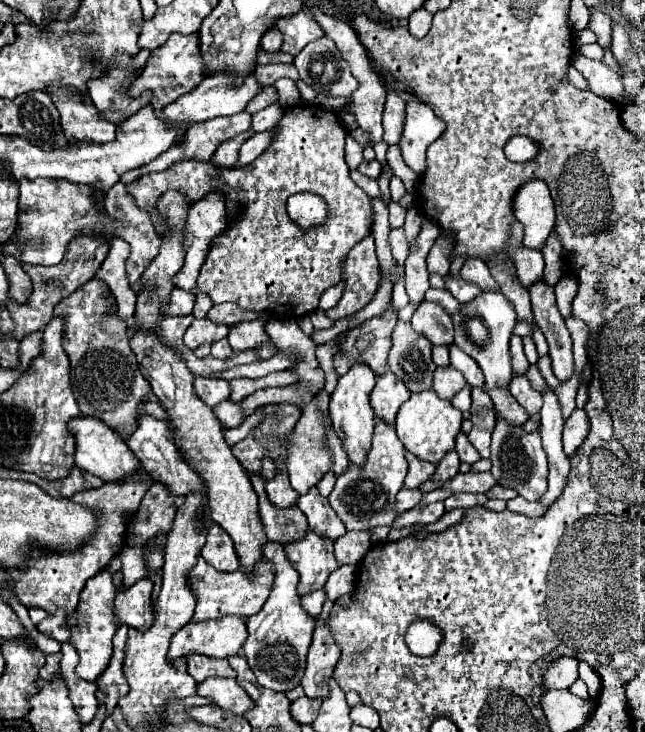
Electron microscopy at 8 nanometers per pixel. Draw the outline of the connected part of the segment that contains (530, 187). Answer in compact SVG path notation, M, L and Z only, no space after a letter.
M529 180L516 193L514 216L525 226L523 244L527 248L541 248L555 226L555 206L549 188L541 180Z

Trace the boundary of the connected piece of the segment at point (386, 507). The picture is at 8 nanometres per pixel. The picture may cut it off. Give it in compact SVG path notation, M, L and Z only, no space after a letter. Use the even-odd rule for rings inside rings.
M377 420L373 446L367 454L367 462L363 468L351 464L347 472L337 478L333 492L329 494L329 504L335 514L341 518L347 530L371 530L375 526L391 526L399 512L395 510L395 496L403 488L403 480L407 474L407 460L403 456L405 448L399 442L395 428Z

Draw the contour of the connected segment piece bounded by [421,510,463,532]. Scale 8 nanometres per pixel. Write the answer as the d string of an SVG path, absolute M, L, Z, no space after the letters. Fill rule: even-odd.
M451 510L451 512L445 512L441 516L439 524L427 524L427 526L421 526L421 530L425 530L425 532L443 532L445 528L457 524L461 518L463 518L463 510Z

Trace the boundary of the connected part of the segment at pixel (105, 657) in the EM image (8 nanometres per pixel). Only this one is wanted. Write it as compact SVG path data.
M103 570L101 574L97 574L97 578L91 578L85 584L85 590L81 592L77 610L71 618L71 636L69 642L75 646L77 654L79 654L79 664L77 664L77 676L89 682L95 682L99 678L99 674L107 668L111 654L113 654L113 644L111 638L117 632L117 628L121 626L117 616L115 616L115 608L113 608L113 600L115 600L115 586L113 586L113 578L107 570Z

